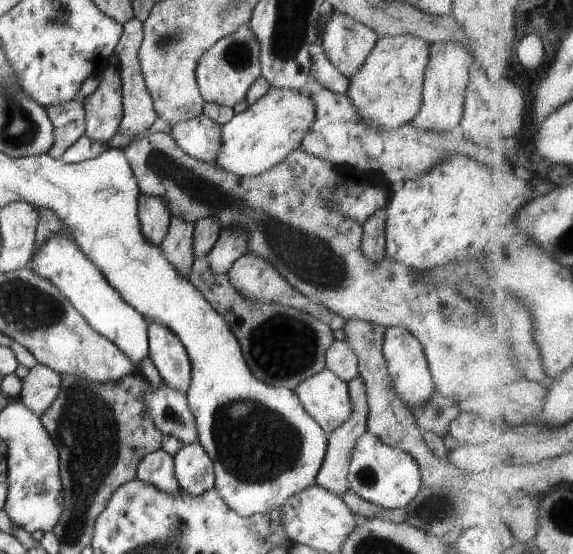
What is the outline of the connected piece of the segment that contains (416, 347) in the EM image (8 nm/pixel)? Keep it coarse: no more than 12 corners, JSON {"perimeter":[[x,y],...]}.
{"perimeter":[[386,328],[392,389],[415,414],[438,394],[421,342]]}

